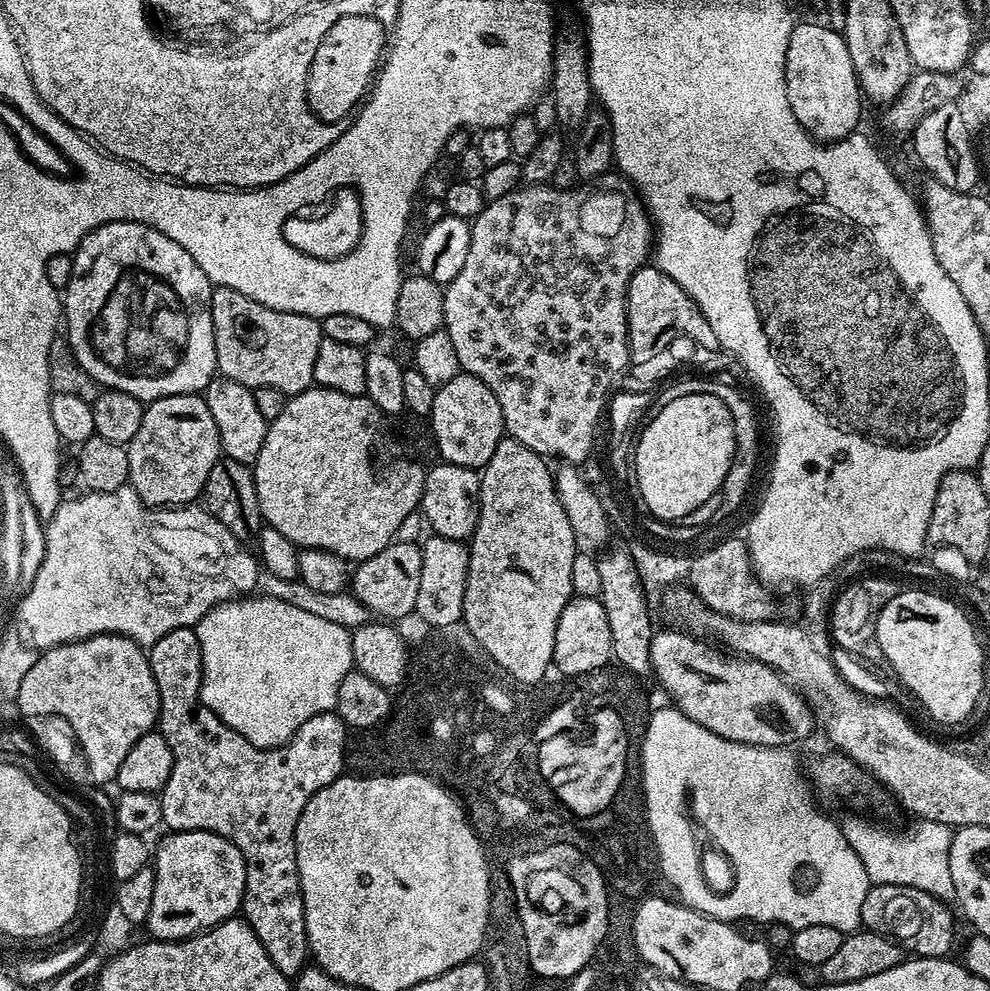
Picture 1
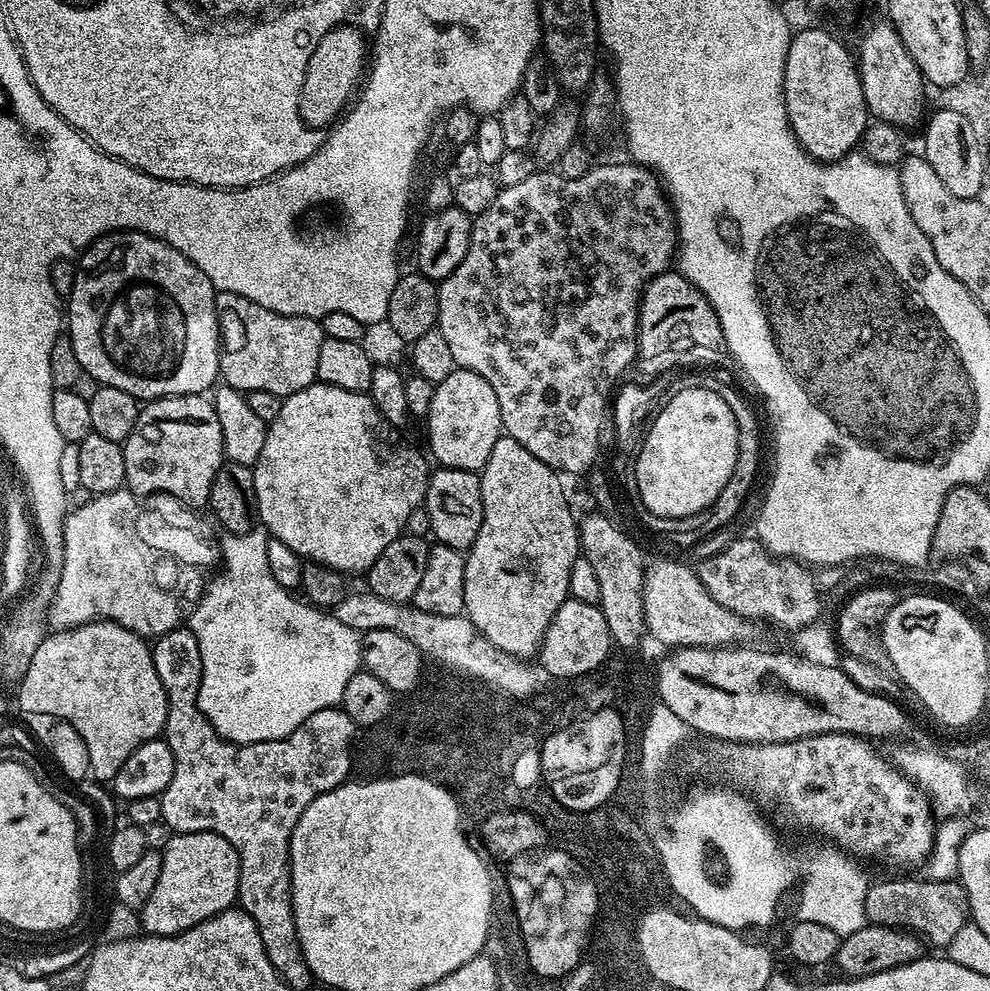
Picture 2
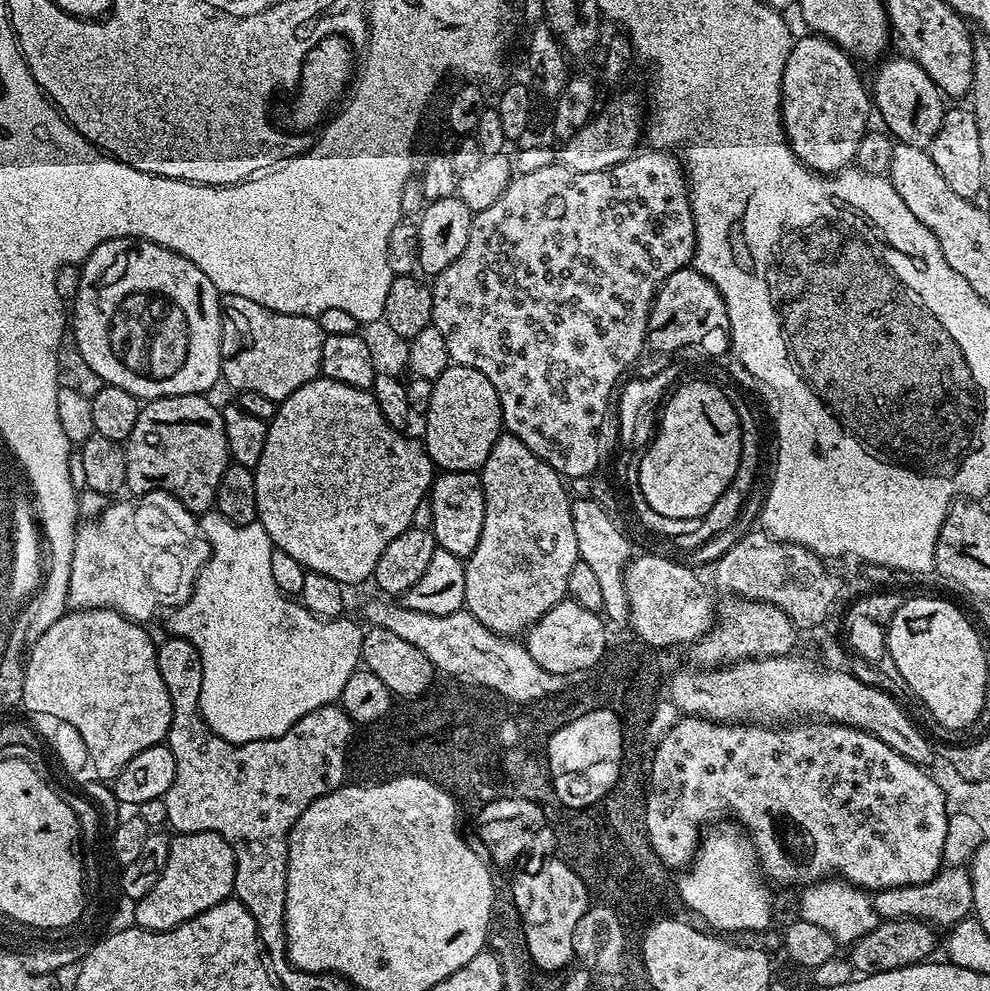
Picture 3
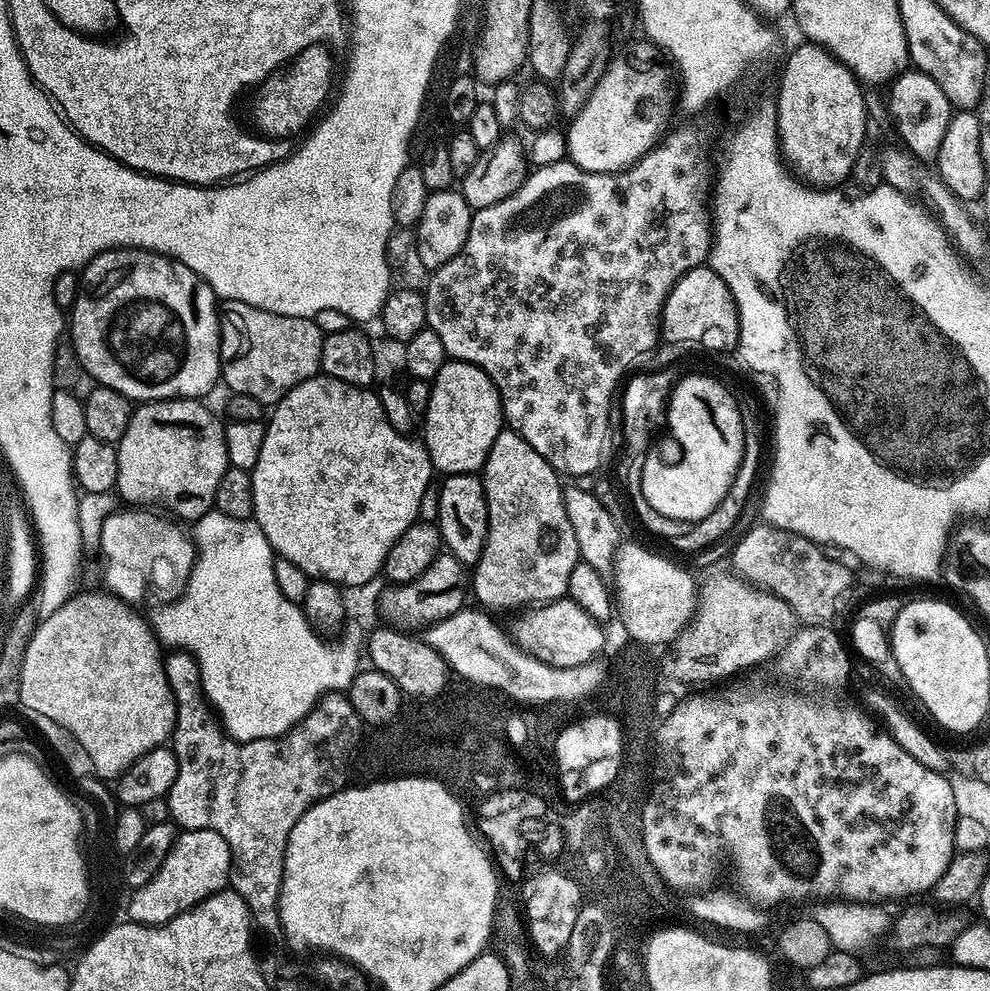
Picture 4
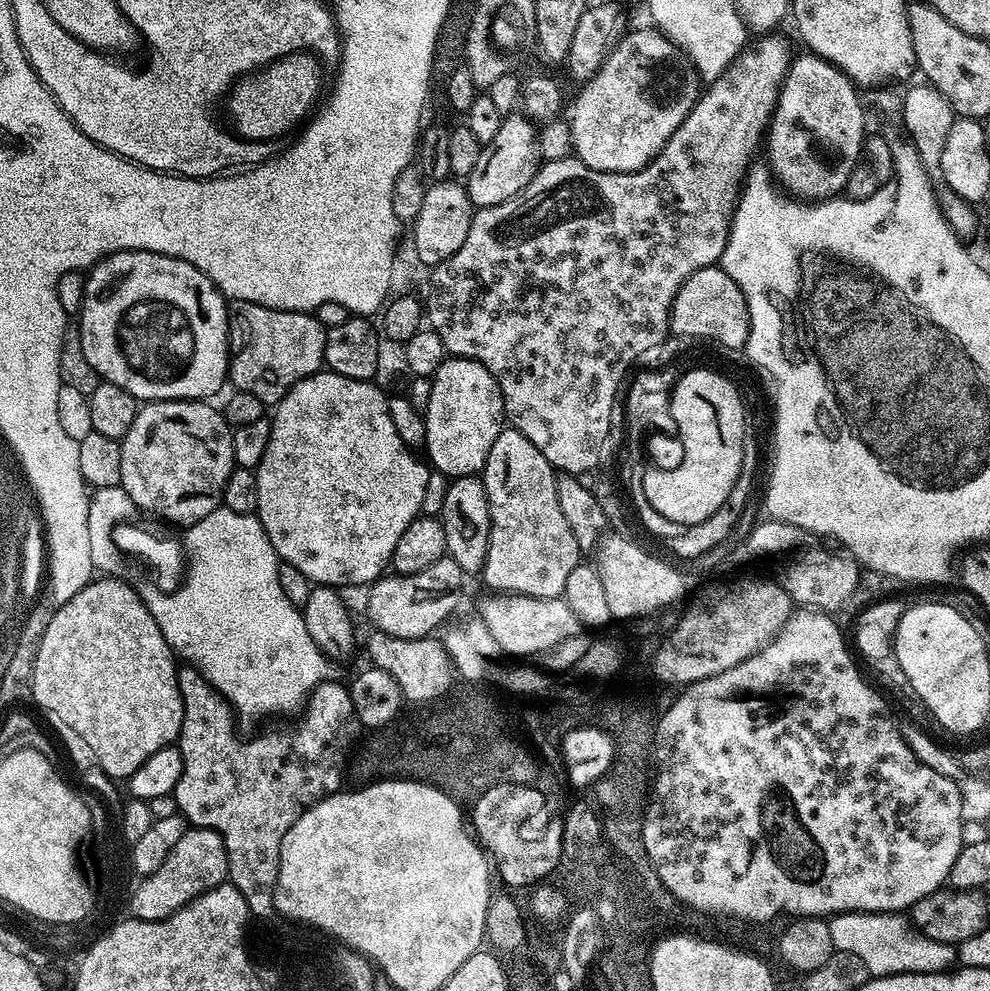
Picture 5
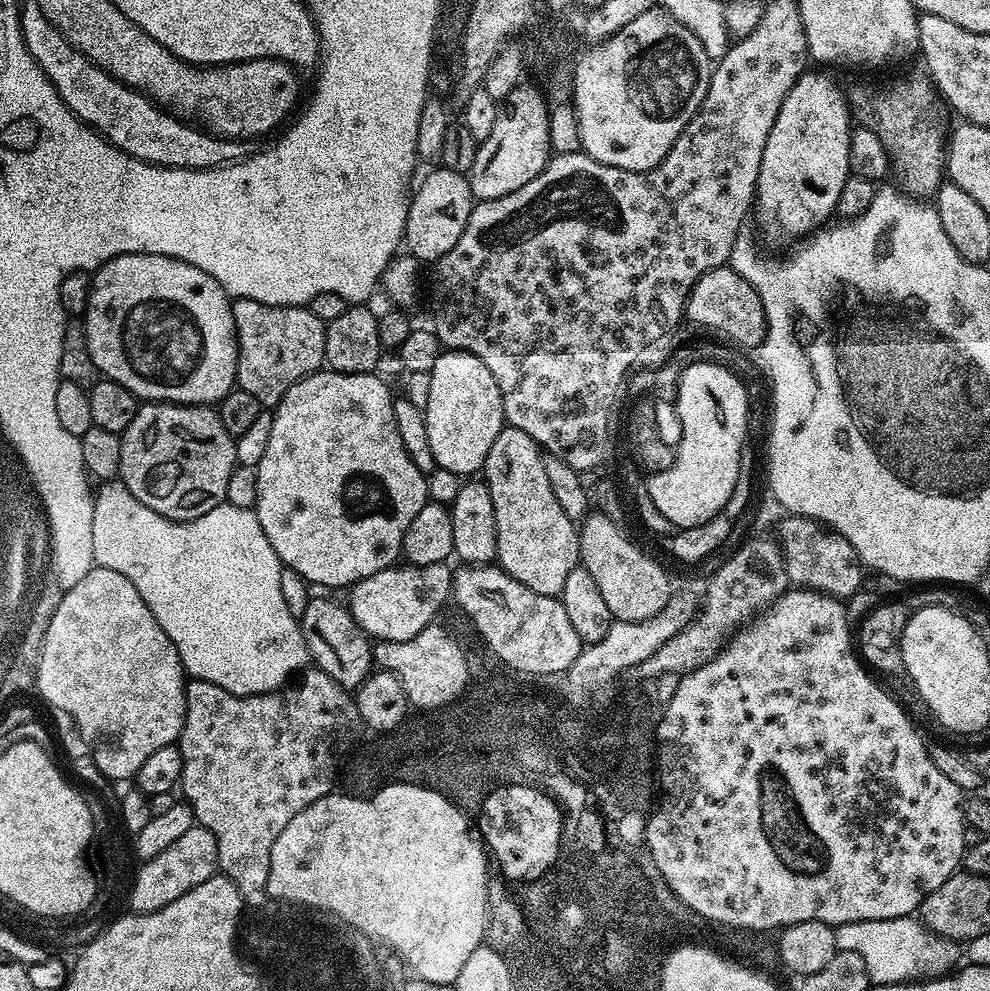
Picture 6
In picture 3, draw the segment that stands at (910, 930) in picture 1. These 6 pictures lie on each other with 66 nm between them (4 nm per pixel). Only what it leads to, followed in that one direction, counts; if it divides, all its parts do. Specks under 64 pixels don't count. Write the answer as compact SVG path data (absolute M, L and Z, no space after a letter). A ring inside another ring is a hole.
M944 866L936 877L925 884L915 884L909 888L880 890L872 896L872 905L880 920L926 920L933 926L953 926L973 911L974 886L972 873L964 866Z

